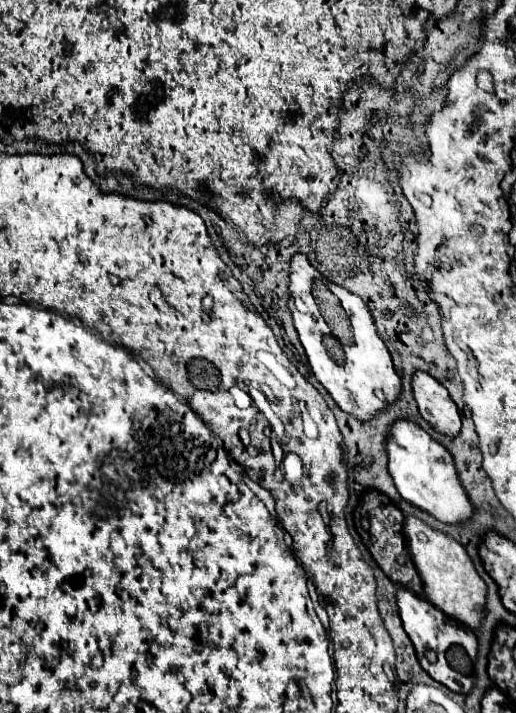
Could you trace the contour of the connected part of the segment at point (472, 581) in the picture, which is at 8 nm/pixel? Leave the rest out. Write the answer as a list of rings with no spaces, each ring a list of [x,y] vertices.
[[[405,516],[405,534],[409,538],[409,550],[411,550],[413,562],[423,580],[425,598],[433,602],[439,610],[449,614],[451,618],[469,626],[471,630],[479,628],[483,618],[487,586],[477,574],[465,548],[449,534],[431,528],[429,524],[425,524],[415,516]]]

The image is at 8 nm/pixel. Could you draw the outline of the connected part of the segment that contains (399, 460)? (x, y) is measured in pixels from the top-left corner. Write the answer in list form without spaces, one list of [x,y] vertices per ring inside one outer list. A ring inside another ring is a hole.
[[[407,418],[393,420],[389,426],[389,438],[385,440],[385,450],[389,458],[389,474],[403,500],[427,510],[441,522],[463,522],[471,518],[473,506],[459,484],[451,454],[423,428]]]

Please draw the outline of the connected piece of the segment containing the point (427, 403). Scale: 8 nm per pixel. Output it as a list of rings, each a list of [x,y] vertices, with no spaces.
[[[415,370],[411,378],[413,396],[421,416],[441,434],[455,436],[461,430],[461,416],[449,392],[427,372]]]

